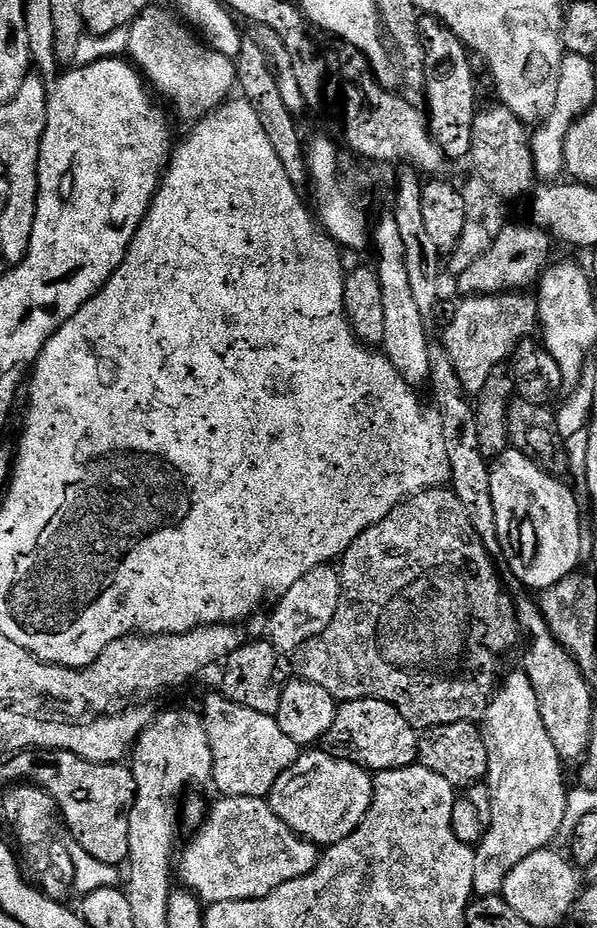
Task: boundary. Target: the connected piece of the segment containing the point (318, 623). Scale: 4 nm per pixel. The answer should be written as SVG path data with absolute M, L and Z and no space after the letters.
M309 567L302 578L294 582L294 586L283 589L281 596L284 597L277 602L276 609L268 620L267 639L271 640L277 652L291 654L306 639L314 638L330 625L330 620L338 609L341 594L340 573L335 567Z

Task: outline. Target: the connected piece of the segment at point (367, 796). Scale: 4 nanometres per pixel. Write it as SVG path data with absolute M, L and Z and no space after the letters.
M308 750L301 753L293 767L287 769L284 775L286 786L286 812L284 819L288 828L317 847L332 847L342 839L349 837L369 812L373 802L373 775L367 769L357 766L348 760L336 759L328 752Z

